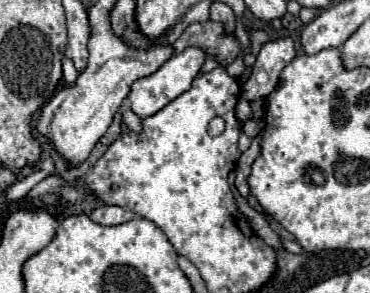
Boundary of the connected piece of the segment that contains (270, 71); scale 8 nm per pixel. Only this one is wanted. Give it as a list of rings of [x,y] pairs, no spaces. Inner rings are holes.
[[[277,38],[263,44],[257,54],[249,80],[241,86],[241,98],[265,98],[277,86],[281,70],[295,58],[295,46],[291,38]]]

